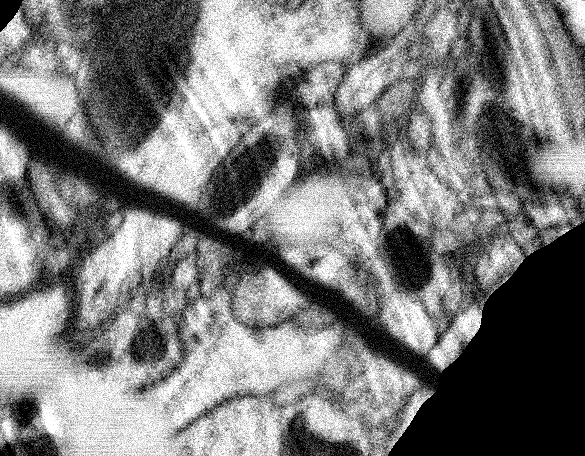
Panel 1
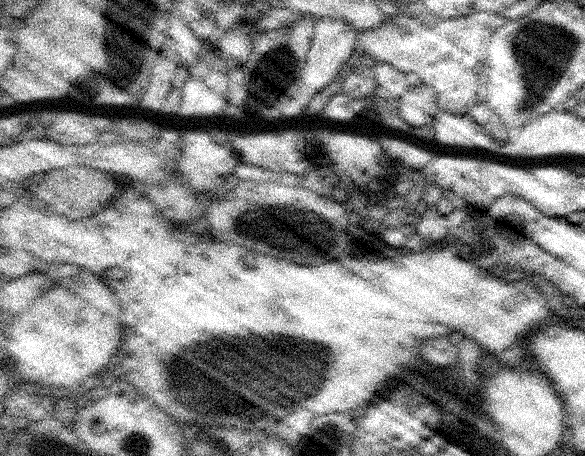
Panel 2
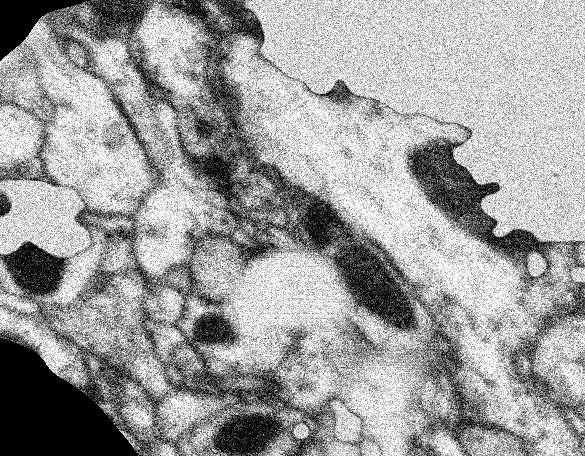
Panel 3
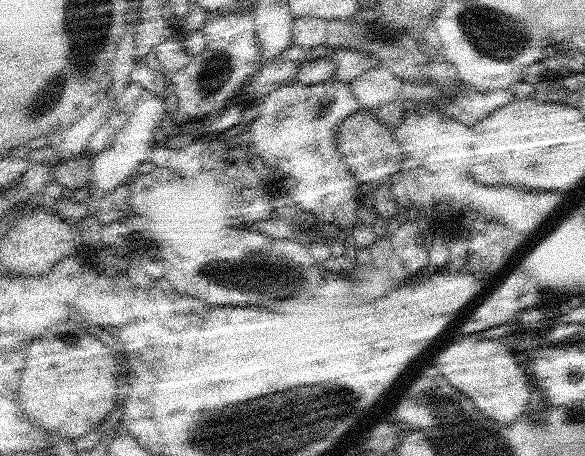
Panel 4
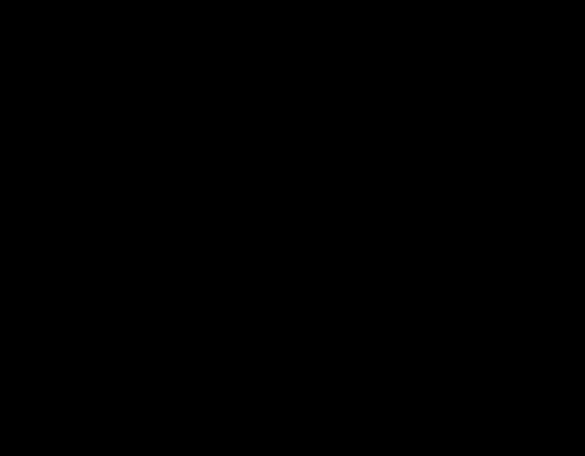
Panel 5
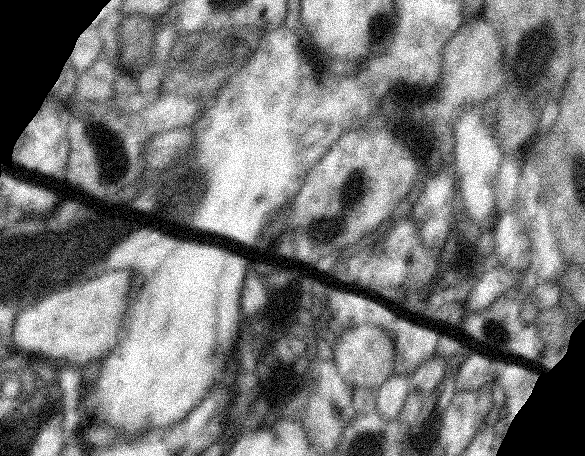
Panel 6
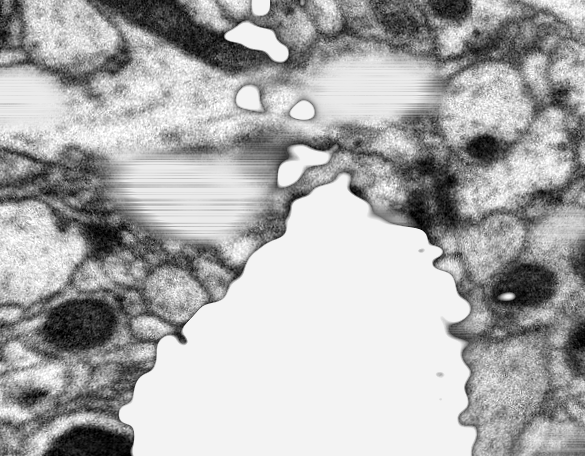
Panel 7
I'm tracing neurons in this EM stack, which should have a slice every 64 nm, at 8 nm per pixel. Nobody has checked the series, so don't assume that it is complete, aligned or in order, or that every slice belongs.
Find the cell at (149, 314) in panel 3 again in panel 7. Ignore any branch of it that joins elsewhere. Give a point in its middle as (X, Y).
(147, 327)

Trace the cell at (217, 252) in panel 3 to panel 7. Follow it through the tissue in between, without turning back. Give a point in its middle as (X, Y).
(174, 294)

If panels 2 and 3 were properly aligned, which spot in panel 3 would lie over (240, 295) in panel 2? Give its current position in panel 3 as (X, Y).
(446, 265)

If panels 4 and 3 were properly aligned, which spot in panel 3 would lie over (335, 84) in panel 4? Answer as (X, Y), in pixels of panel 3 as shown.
(188, 334)

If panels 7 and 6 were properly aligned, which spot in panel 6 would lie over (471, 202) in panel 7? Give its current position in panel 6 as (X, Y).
(426, 63)

